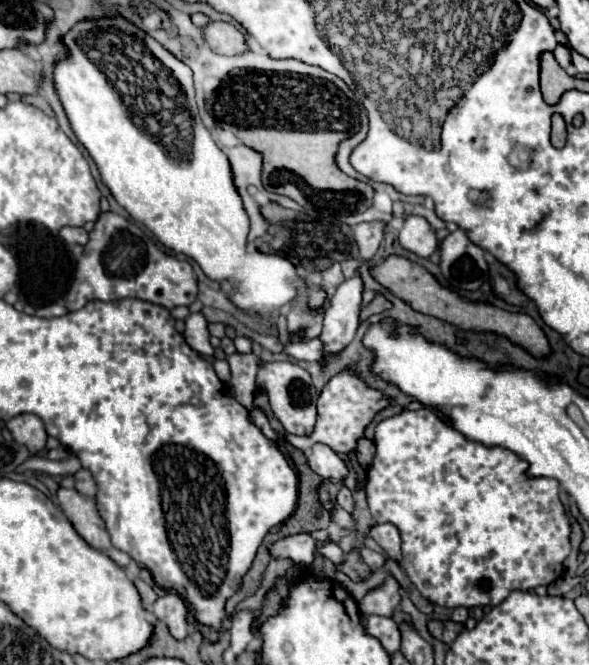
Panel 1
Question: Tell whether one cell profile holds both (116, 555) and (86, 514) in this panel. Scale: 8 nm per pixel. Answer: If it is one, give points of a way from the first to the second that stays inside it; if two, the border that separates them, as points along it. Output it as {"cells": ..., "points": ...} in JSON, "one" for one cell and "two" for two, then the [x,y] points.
{"cells":"one","points":[[97,538]]}

